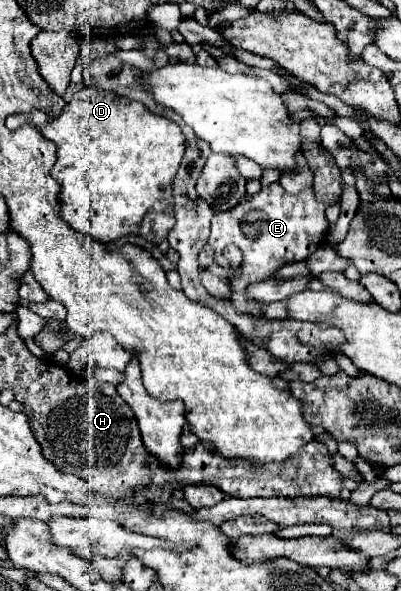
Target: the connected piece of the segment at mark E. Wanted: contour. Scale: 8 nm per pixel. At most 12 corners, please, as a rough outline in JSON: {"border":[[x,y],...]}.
{"border":[[279,183],[213,215],[207,243],[243,251],[229,279],[235,311],[265,317],[251,283],[307,259],[329,223],[313,189]]}

